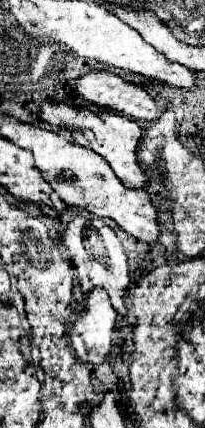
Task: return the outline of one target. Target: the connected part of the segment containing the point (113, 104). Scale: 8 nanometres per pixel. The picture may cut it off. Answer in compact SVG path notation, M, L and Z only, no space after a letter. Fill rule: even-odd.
M89 70L85 76L75 80L73 90L91 104L105 106L135 120L159 118L153 98L141 86L135 86L107 70Z

